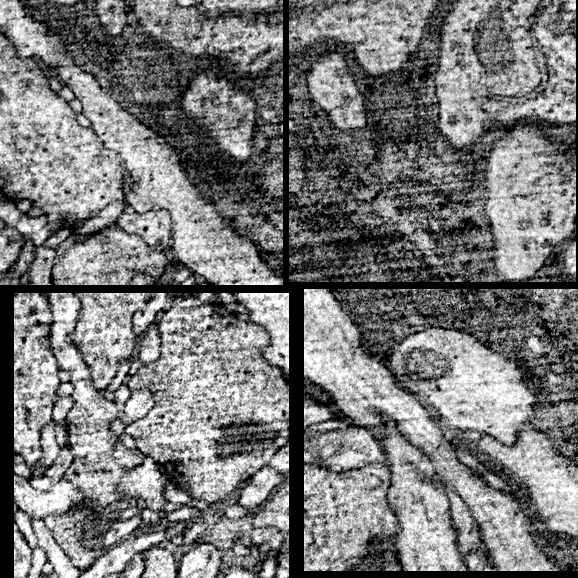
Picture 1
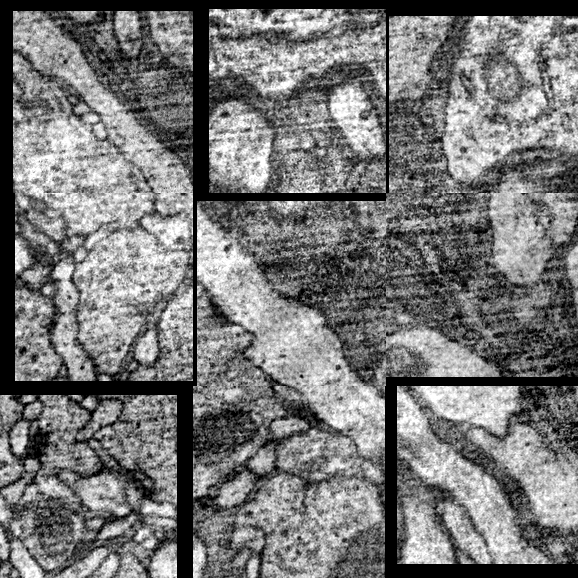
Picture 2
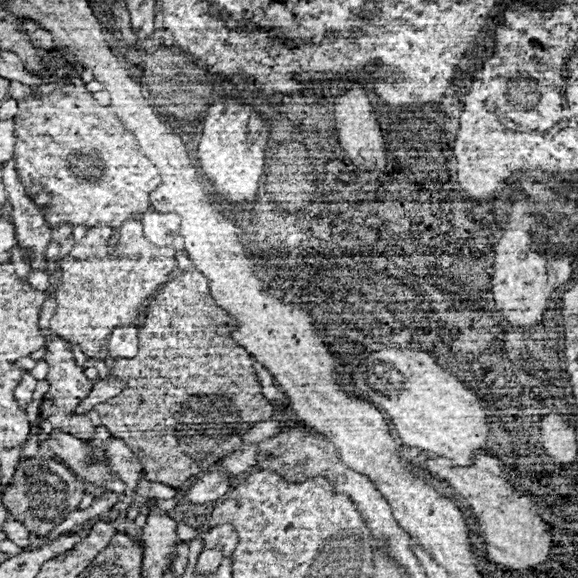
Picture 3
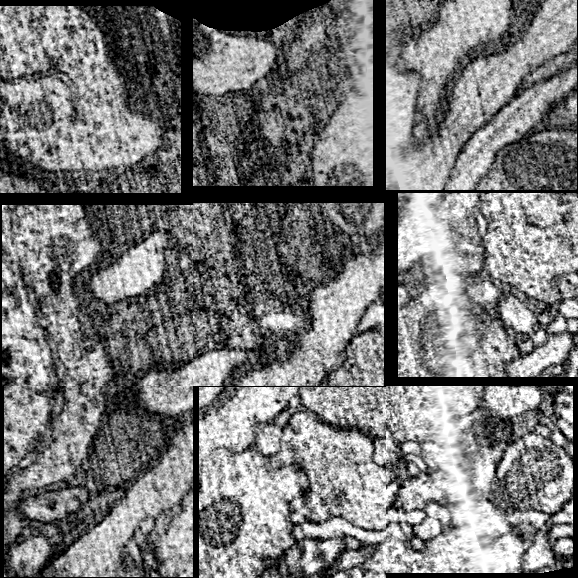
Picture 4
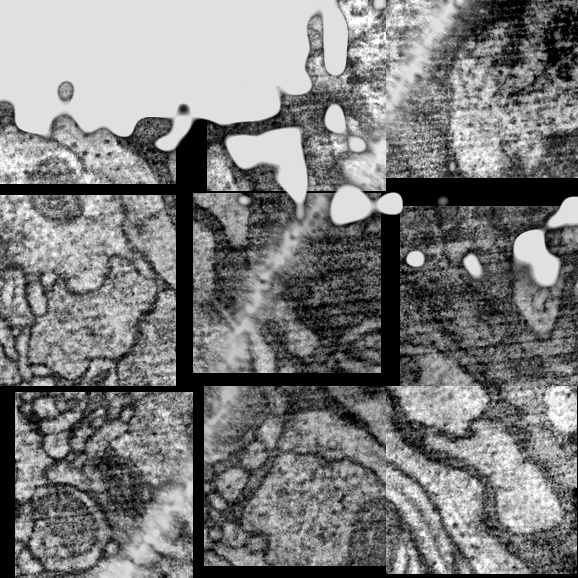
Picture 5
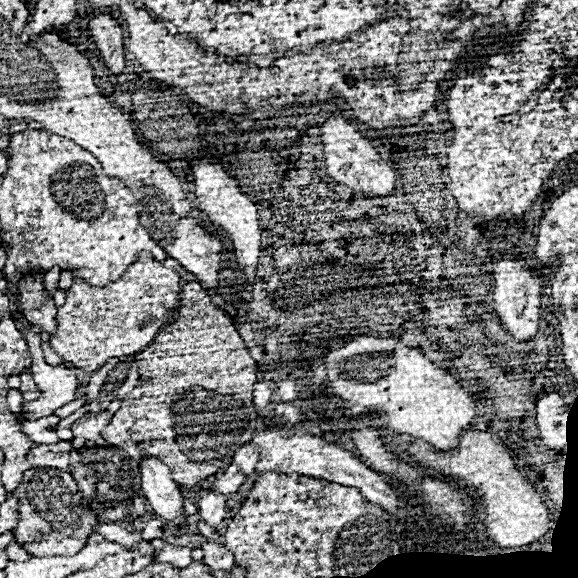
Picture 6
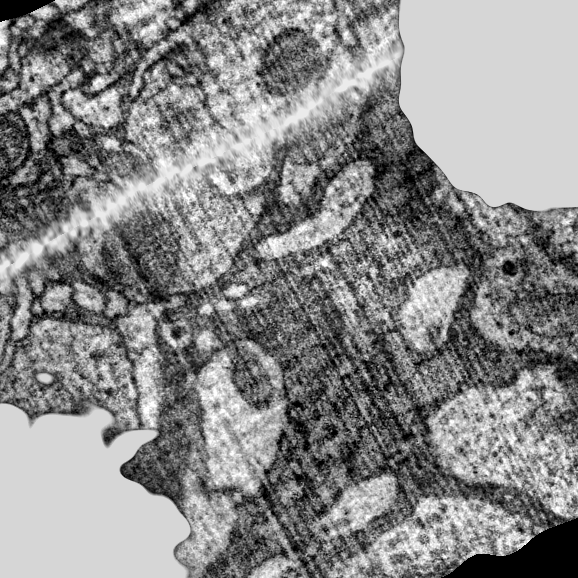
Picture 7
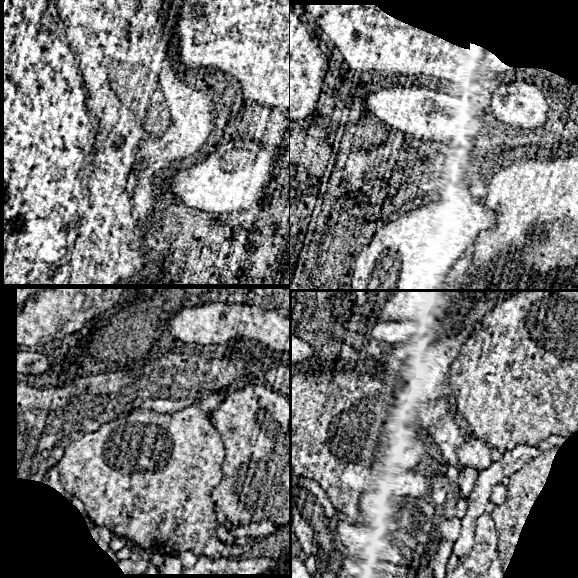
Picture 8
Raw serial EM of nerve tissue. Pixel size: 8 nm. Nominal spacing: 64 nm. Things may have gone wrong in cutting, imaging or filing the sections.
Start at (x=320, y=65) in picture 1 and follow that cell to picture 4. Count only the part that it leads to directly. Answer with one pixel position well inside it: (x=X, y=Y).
(x=141, y=267)

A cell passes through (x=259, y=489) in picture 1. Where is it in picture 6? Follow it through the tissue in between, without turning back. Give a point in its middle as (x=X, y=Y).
(x=212, y=507)

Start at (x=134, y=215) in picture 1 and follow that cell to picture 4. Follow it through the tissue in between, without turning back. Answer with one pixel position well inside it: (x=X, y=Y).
(x=267, y=439)

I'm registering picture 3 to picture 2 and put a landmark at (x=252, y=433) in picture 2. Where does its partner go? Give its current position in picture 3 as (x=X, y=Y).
(x=239, y=429)

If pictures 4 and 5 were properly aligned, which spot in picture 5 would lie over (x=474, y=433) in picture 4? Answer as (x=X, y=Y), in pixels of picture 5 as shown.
(x=120, y=476)

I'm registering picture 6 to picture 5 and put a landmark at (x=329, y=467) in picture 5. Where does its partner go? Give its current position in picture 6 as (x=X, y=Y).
(x=313, y=487)

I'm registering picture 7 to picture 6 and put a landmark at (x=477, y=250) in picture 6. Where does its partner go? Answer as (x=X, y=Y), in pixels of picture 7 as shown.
(x=404, y=445)

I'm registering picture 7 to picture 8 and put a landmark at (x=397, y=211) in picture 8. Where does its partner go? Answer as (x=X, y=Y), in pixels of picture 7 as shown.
(x=285, y=426)

